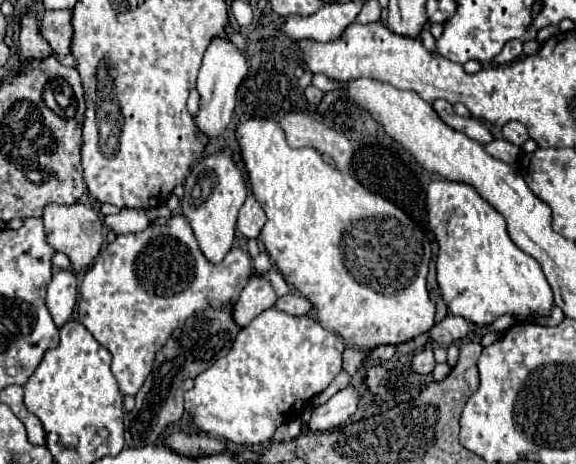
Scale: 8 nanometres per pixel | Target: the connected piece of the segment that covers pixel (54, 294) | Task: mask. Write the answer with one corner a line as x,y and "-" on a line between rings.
70,269
54,271
52,281
48,285
46,305
58,327
62,327
72,317
76,297
78,297
78,281
76,281
74,273

